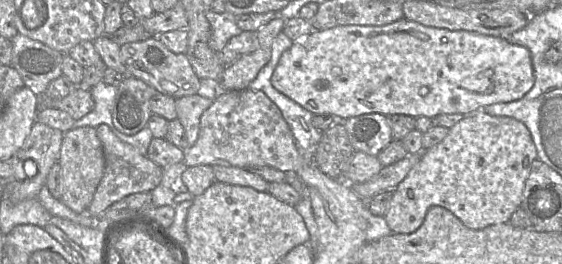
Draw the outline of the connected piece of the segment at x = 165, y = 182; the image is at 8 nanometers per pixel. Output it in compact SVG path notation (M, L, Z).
M182 162L163 167L162 179L151 192L153 207L174 205L176 195L188 192L181 178L187 167Z

